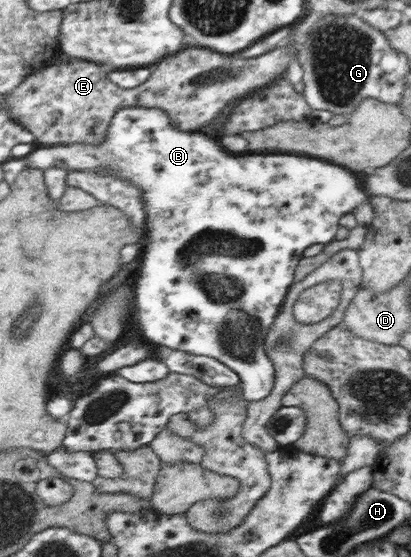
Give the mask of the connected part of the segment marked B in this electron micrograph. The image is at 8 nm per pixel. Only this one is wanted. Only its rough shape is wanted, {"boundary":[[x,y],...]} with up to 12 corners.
{"boundary":[[165,110],[25,159],[144,189],[144,341],[251,403],[307,249],[365,191]]}

